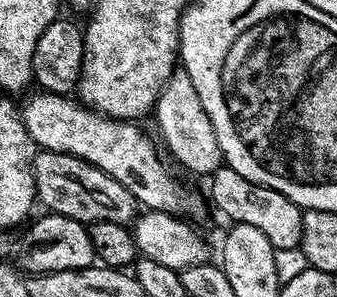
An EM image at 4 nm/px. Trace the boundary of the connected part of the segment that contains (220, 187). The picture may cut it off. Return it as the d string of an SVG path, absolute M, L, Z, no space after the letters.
M228 167L217 169L209 178L209 197L213 205L225 217L230 217L230 222L247 227L256 227L267 235L267 243L273 245L274 250L296 250L301 244L303 231L303 210L296 205L287 195L279 195L271 187L263 187L259 183L251 183L239 175L239 171Z

